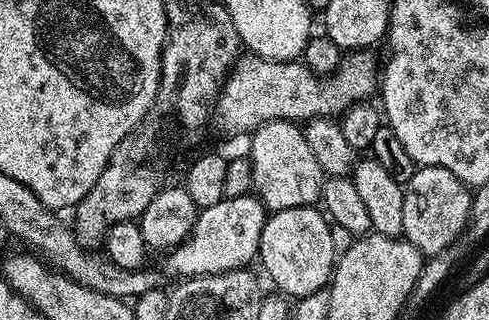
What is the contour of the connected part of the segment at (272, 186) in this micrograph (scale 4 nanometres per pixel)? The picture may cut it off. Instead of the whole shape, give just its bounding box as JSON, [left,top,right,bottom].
[250,121,325,209]

